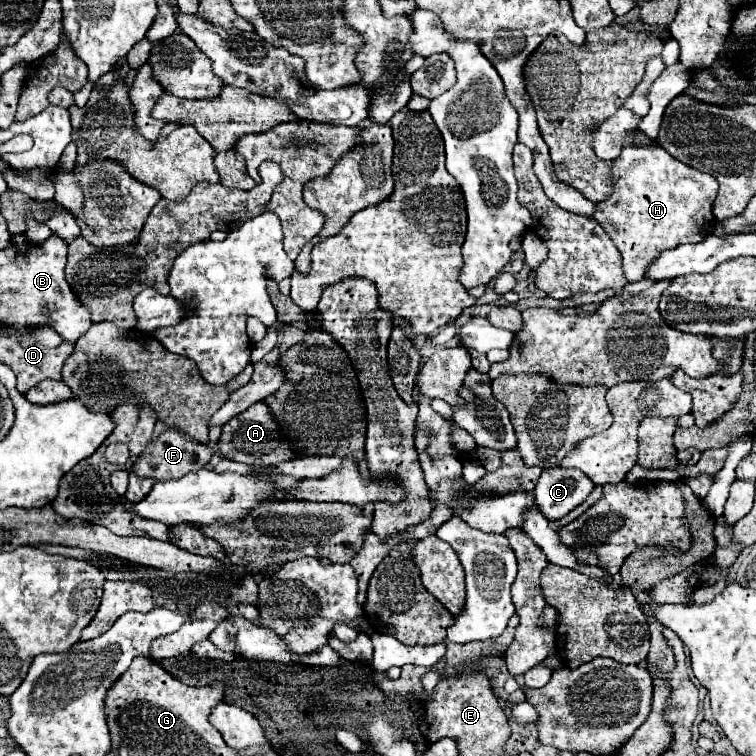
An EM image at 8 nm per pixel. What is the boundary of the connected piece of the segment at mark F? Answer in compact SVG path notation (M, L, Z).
M167 428L163 434L159 434L157 440L153 440L149 444L149 448L137 456L135 464L133 464L133 472L139 478L153 478L155 482L165 482L165 480L177 480L183 478L189 472L197 472L201 468L205 468L209 464L213 456L213 448L207 444L201 444L189 436L185 436L183 432L175 430L175 428Z

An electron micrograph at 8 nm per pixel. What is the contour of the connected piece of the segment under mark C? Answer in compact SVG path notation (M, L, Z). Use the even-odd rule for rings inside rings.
M577 468L543 470L533 490L539 510L547 520L559 520L585 502L595 484Z

